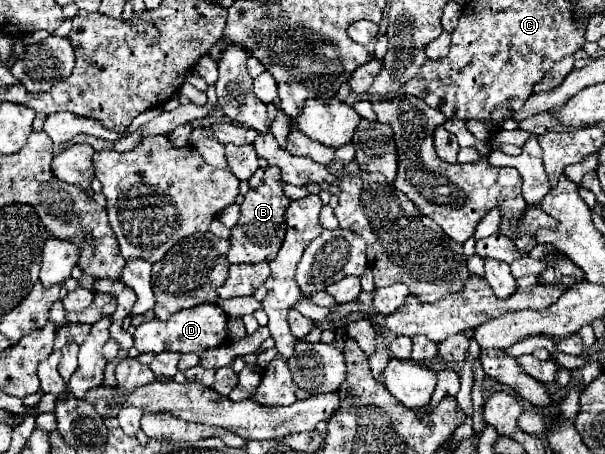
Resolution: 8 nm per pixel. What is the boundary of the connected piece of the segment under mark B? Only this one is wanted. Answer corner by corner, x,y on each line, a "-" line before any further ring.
272,166
258,168
248,182
250,182
250,190
244,196
244,202
240,204
240,220
230,234
230,244
232,244
228,252
230,264
270,262
276,258
284,240
284,208
288,206
290,200
282,194
280,188
282,178
278,168

